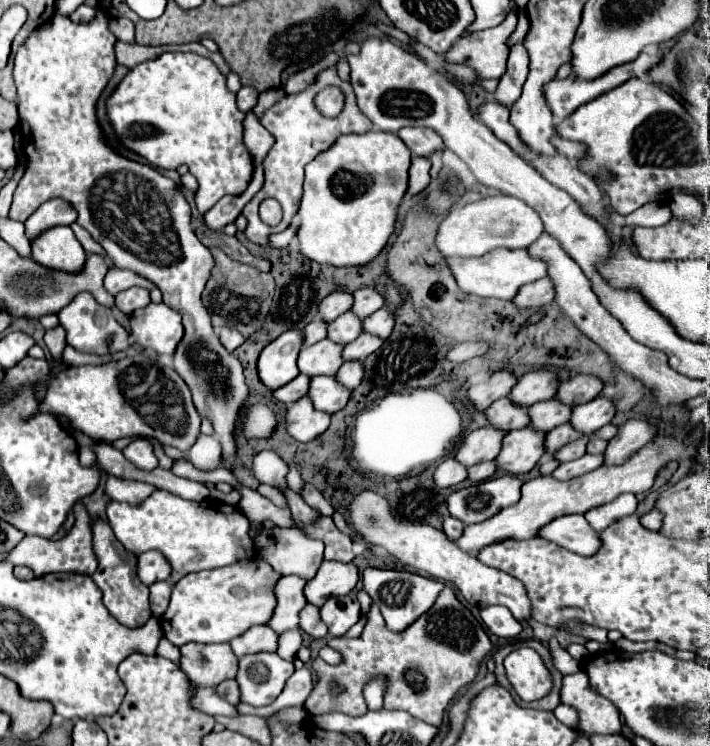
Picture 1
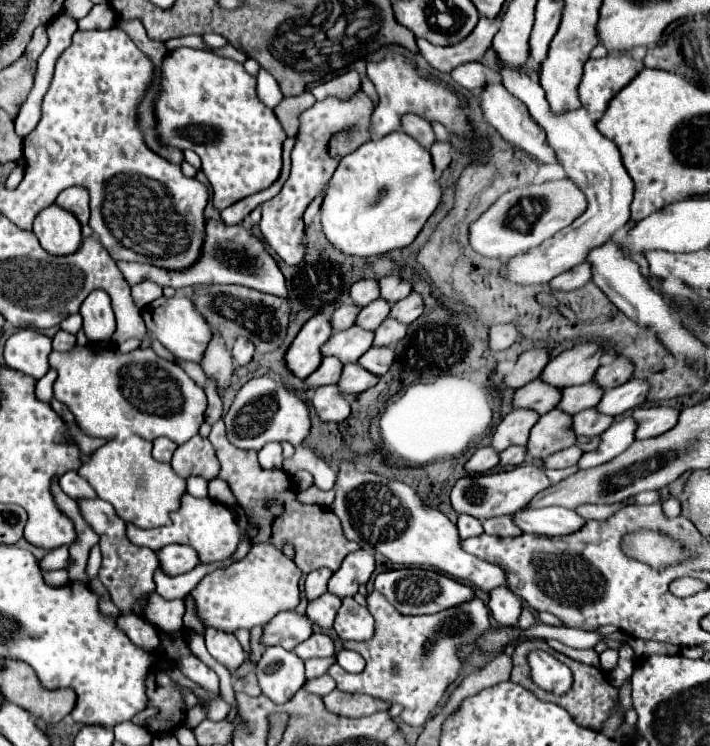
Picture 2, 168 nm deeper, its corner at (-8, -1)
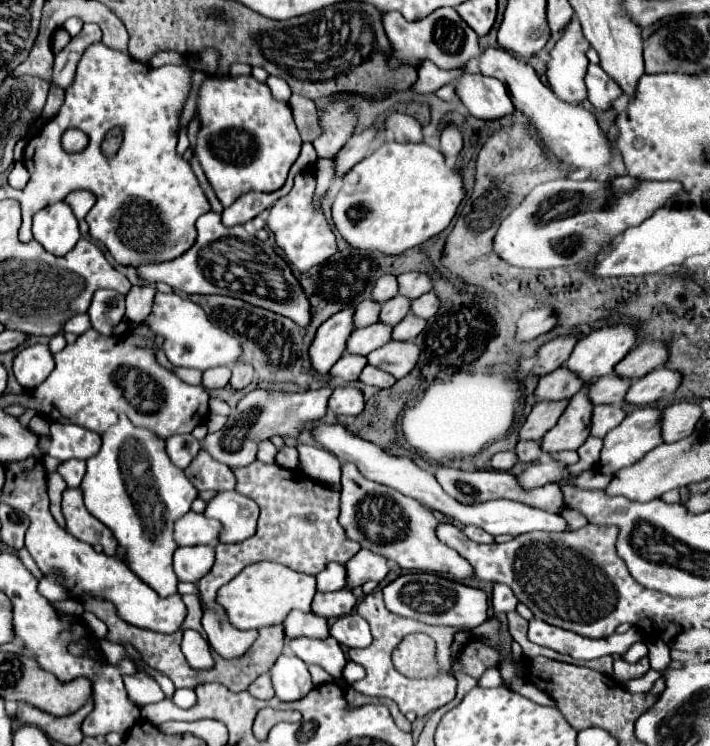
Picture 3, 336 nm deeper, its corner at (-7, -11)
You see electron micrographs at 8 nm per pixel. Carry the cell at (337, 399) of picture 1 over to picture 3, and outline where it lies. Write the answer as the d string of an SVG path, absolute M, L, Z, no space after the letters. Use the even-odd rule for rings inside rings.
M367 365L367 367L361 371L359 381L361 381L363 385L371 385L371 387L379 387L379 389L387 389L387 387L391 387L397 379L395 379L393 375L389 375L389 373L385 373L385 371L377 369L377 367L369 367L369 365Z

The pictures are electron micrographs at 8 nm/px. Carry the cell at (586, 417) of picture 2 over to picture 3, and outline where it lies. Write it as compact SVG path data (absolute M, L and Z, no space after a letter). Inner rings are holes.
M597 405L593 407L591 419L591 435L605 437L613 427L617 427L625 417L625 411L617 405Z

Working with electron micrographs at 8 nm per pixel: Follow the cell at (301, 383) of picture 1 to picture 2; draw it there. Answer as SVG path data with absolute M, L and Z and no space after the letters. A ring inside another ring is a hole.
M324 357L322 365L306 379L306 389L316 389L316 387L322 387L322 385L338 383L342 369L344 369L344 365L338 357Z

